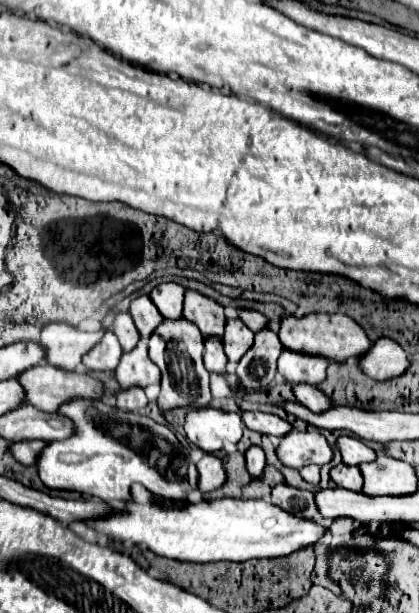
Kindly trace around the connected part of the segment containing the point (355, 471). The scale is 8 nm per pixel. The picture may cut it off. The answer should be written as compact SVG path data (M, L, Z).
M340 463L340 465L332 467L330 477L342 489L356 491L356 493L362 489L362 475L360 475L360 469L358 467L348 467L348 465Z

